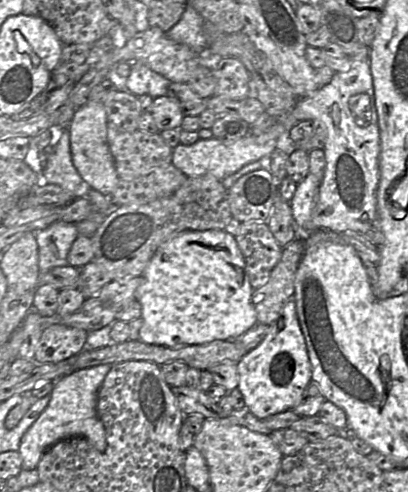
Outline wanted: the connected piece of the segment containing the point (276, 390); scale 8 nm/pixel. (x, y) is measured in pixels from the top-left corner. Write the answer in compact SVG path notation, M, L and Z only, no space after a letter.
M294 298L283 306L279 317L269 325L261 343L237 363L238 386L246 408L258 419L293 409L312 381L312 368L296 313Z

